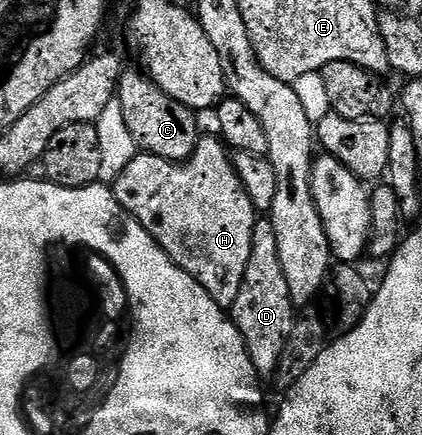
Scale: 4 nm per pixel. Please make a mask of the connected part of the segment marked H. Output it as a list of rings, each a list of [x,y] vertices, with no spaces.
[[[199,137],[193,156],[185,162],[171,165],[163,174],[164,163],[160,156],[145,152],[135,154],[128,168],[124,168],[124,172],[120,172],[118,179],[112,183],[112,189],[115,200],[153,236],[158,247],[183,272],[192,276],[192,280],[200,283],[218,306],[230,308],[240,292],[240,284],[248,268],[248,256],[252,256],[256,211],[238,173],[234,171],[226,143],[221,137],[213,137]]]

